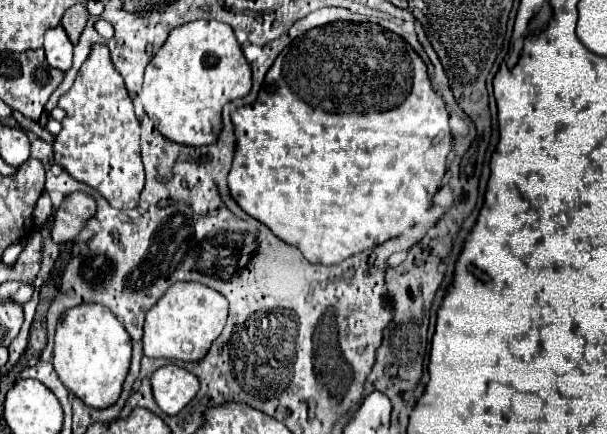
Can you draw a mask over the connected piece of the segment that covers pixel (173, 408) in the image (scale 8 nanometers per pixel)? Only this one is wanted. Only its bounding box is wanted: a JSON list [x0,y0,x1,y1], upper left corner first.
[151,364,199,414]

